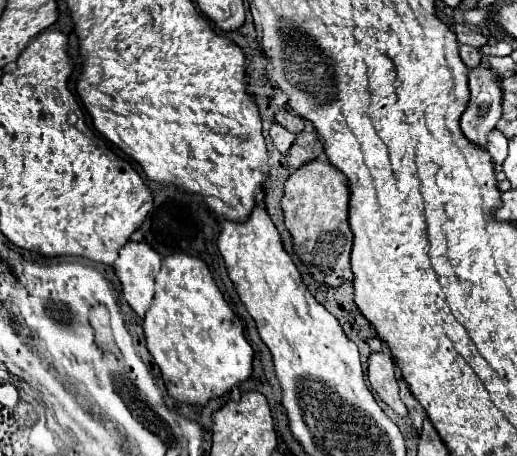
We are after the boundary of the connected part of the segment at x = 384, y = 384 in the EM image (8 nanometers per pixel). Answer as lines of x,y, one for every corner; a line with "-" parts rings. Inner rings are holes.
372,352
368,358
368,380
376,394
400,416
408,416
406,404
398,396
396,366
394,360
384,352

